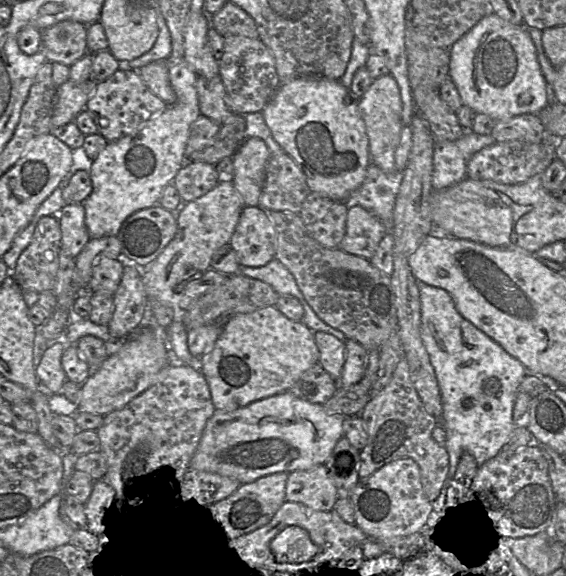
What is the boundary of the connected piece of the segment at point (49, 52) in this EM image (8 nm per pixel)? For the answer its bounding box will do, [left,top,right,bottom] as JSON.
[41,21,87,67]

